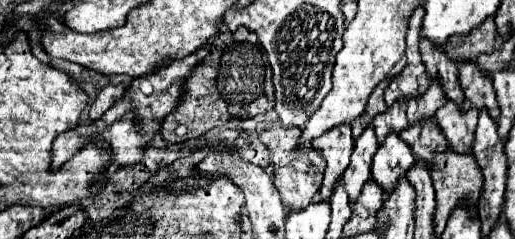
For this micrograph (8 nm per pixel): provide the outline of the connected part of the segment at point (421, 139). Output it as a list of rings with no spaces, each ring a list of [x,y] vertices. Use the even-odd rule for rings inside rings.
[[[423,120],[423,122],[403,130],[399,136],[401,136],[401,140],[405,140],[409,144],[409,148],[413,148],[415,160],[425,160],[427,166],[433,164],[433,154],[445,152],[445,148],[447,148],[445,136],[431,120]]]

